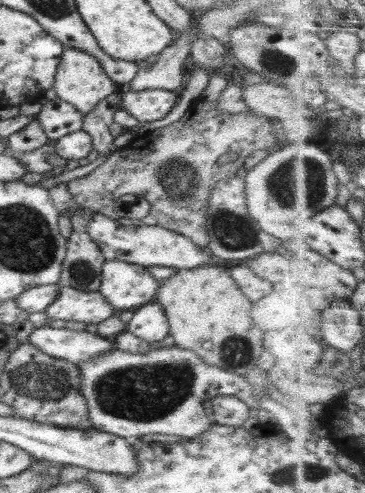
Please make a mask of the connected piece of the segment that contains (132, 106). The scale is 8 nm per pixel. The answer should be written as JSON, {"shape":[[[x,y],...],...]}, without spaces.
{"shape":[[[144,89],[122,94],[124,109],[142,124],[163,119],[179,101],[179,93],[167,89]]]}

